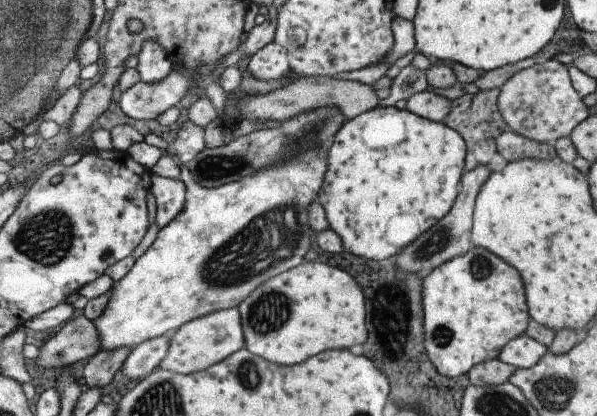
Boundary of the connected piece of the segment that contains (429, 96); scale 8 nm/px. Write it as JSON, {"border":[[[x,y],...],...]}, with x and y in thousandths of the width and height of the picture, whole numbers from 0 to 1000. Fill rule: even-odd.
{"border":[[[720,216],[693,224],[680,243],[678,262],[722,291],[739,291],[754,264],[755,243]]]}

